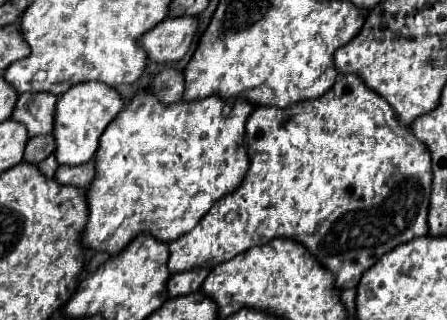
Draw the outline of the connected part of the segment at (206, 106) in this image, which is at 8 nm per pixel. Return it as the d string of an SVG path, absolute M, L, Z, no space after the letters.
M151 90L139 92L101 136L95 156L97 176L87 194L89 220L81 238L87 250L119 254L141 232L151 232L157 240L171 242L195 228L217 200L239 188L249 170L245 122L253 110L255 106L249 100L223 100L217 94L193 102L163 104Z

